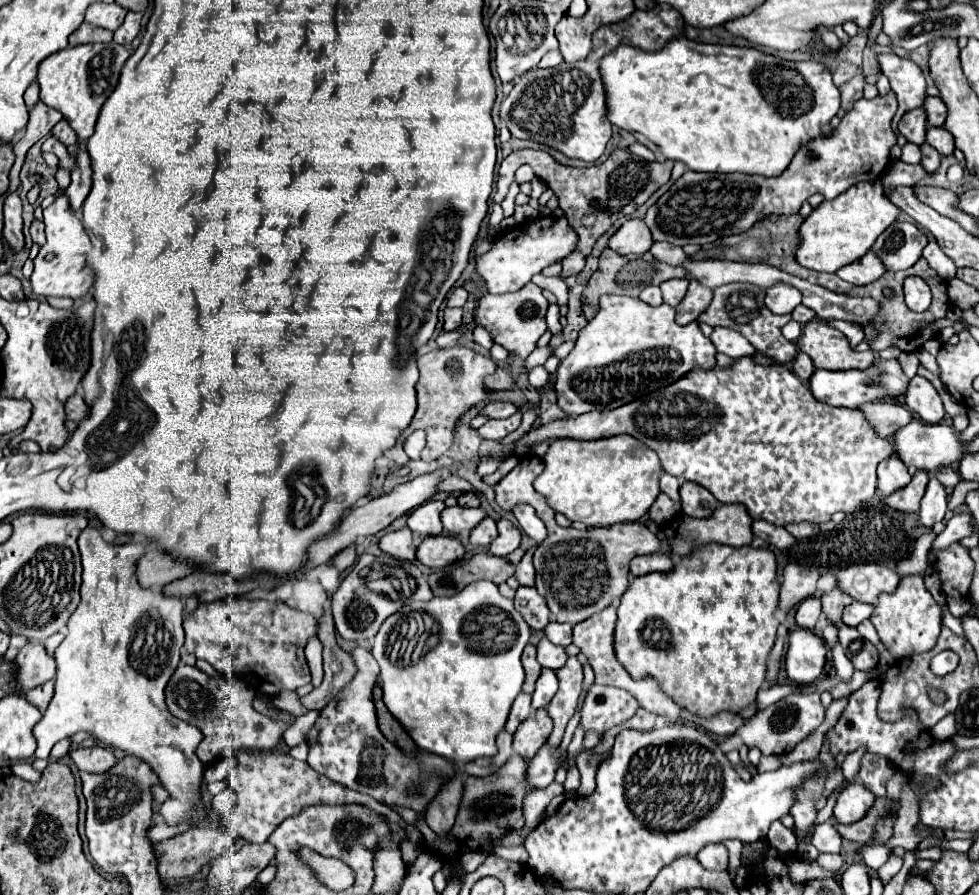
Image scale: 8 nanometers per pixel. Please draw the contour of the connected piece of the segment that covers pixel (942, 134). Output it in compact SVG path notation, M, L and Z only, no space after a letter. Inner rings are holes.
M929 128L927 130L927 142L931 146L935 146L941 156L953 154L953 150L955 150L953 134L949 130L945 130L945 128Z

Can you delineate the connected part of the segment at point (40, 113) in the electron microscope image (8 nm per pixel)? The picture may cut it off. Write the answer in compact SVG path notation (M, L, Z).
M43 102L35 104L31 110L29 110L29 122L25 126L25 134L13 144L13 150L15 150L15 164L11 168L11 174L9 174L9 180L11 180L11 186L9 186L9 192L15 192L19 188L19 172L21 172L21 166L25 162L25 154L27 150L43 136L47 136L51 132L51 128L61 120L61 112L45 106Z

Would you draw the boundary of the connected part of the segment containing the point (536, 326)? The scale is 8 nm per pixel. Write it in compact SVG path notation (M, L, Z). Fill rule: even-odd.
M529 282L519 292L513 292L513 294L485 294L485 296L481 296L481 300L479 300L479 304L477 304L475 312L473 312L473 322L481 324L491 334L491 338L493 338L495 344L501 344L507 352L515 354L515 360L511 362L513 372L525 372L523 360L527 358L527 354L533 352L535 342L547 330L545 312L547 312L547 298L541 294L539 286L535 286L533 282ZM527 302L533 302L537 306L537 314L533 318L523 318L521 316L521 308Z

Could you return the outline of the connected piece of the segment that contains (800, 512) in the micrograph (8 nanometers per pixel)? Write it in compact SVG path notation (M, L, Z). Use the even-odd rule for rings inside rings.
M751 356L735 358L731 366L725 368L691 370L691 374L685 374L679 382L609 412L587 412L535 426L513 442L509 454L519 446L531 448L533 444L557 438L599 440L617 434L629 434L653 448L667 474L701 484L723 504L745 504L755 520L765 520L775 526L797 522L823 524L829 522L835 512L853 514L871 502L877 486L877 464L893 454L893 444L871 430L861 410L833 408L817 402L809 386L803 384L801 378L795 378L791 370L781 364L761 366Z

